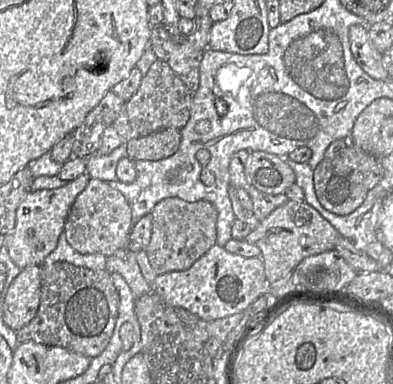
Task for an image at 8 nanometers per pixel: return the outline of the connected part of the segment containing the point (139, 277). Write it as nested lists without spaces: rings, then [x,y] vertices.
[[[128,247],[116,251],[113,255],[107,257],[105,270],[109,273],[118,273],[128,284],[135,298],[144,294],[151,293],[149,283],[141,273],[136,254]]]

